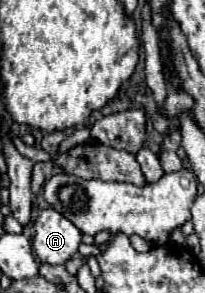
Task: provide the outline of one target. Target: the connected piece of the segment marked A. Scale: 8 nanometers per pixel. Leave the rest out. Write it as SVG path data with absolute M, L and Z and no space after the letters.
M45 208L35 220L33 250L45 264L65 264L79 248L81 232L57 210Z

